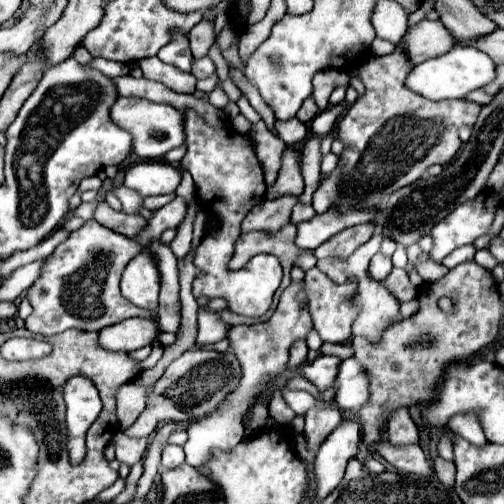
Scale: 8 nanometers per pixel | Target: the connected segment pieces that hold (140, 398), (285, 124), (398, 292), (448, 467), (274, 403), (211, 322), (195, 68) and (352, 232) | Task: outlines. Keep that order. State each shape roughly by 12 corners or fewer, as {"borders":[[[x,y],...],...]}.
{"borders":[[[150,386],[118,388],[118,422],[130,428],[146,408]],[[298,118],[278,120],[280,140],[298,146],[308,136]],[[402,268],[394,280],[382,280],[398,298],[408,302],[418,296],[418,288],[410,284]],[[434,460],[436,476],[442,484],[454,486],[454,462]],[[276,389],[268,405],[269,416],[290,424],[296,414]],[[198,308],[196,342],[226,338],[228,326],[216,310]],[[208,56],[192,62],[196,78],[208,78],[216,72]],[[374,222],[342,230],[314,250],[316,258],[348,258],[374,234]]]}

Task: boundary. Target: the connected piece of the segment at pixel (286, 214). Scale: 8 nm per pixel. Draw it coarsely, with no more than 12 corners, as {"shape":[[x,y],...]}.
{"shape":[[298,196],[256,204],[242,222],[242,232],[276,232],[290,222]]}

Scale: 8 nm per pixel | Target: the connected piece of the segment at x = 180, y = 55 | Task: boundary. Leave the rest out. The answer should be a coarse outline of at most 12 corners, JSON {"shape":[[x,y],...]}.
{"shape":[[188,36],[174,38],[160,48],[158,58],[190,72],[192,52]]}

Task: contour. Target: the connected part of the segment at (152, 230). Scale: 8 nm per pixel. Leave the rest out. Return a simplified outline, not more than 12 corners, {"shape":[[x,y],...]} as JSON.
{"shape":[[186,200],[138,238],[88,220],[28,288],[26,328],[52,336],[152,318],[120,294],[126,264],[177,228]]}

